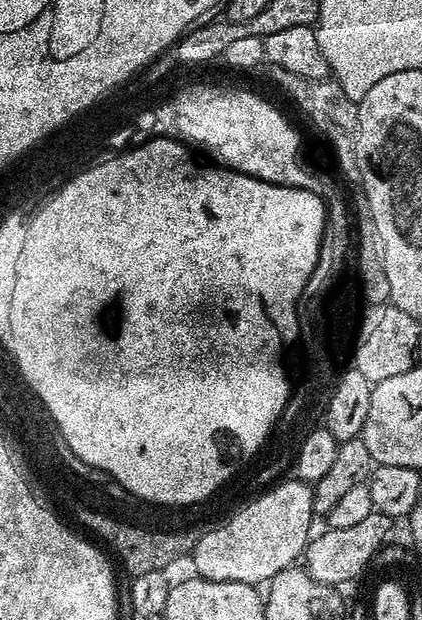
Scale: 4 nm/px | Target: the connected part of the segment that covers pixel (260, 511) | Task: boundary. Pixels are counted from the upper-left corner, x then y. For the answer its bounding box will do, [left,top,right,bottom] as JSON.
[191,477,315,585]

